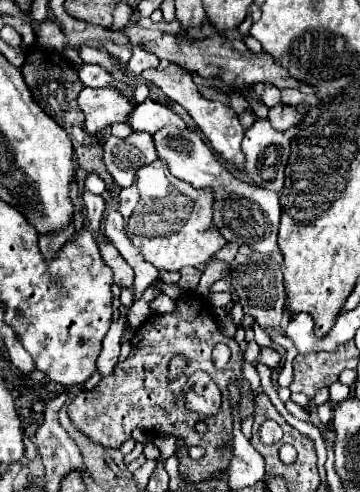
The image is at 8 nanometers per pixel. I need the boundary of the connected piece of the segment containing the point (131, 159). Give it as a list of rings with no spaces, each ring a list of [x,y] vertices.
[[[130,134],[126,138],[110,136],[104,142],[104,164],[120,188],[134,184],[138,168],[154,160],[156,146],[150,134]]]

